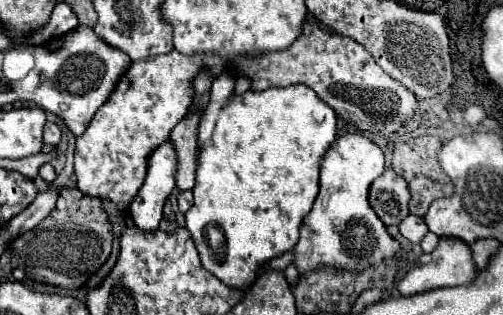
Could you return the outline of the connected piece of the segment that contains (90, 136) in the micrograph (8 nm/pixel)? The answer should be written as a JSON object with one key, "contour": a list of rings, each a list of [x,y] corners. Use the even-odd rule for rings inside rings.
{"contour":[[[176,50],[144,62],[134,62],[124,72],[108,102],[98,108],[86,132],[76,138],[74,172],[78,188],[84,194],[110,200],[128,216],[130,204],[144,182],[148,156],[170,138],[172,128],[186,116],[192,100],[190,82],[202,66],[216,74],[222,72],[220,58],[212,54],[188,58]]]}

